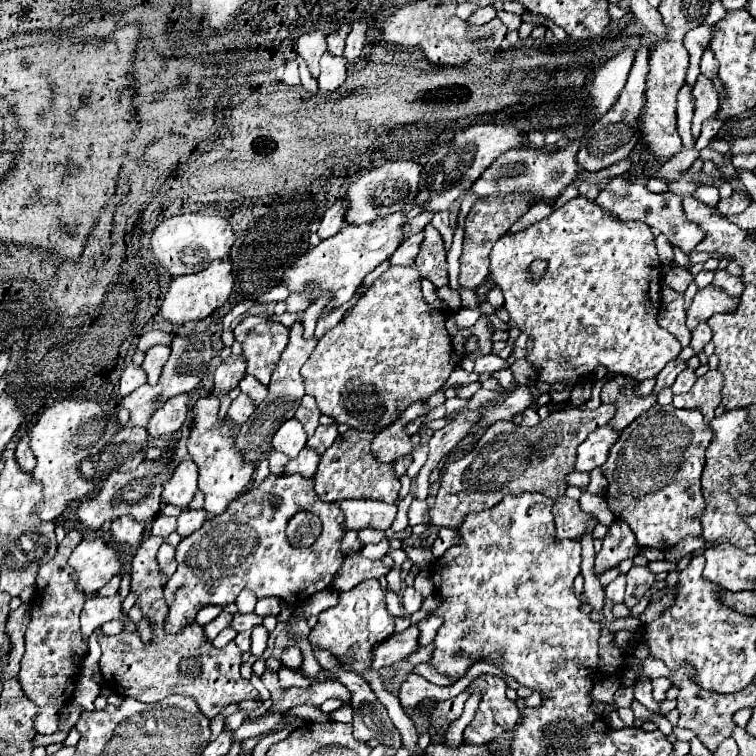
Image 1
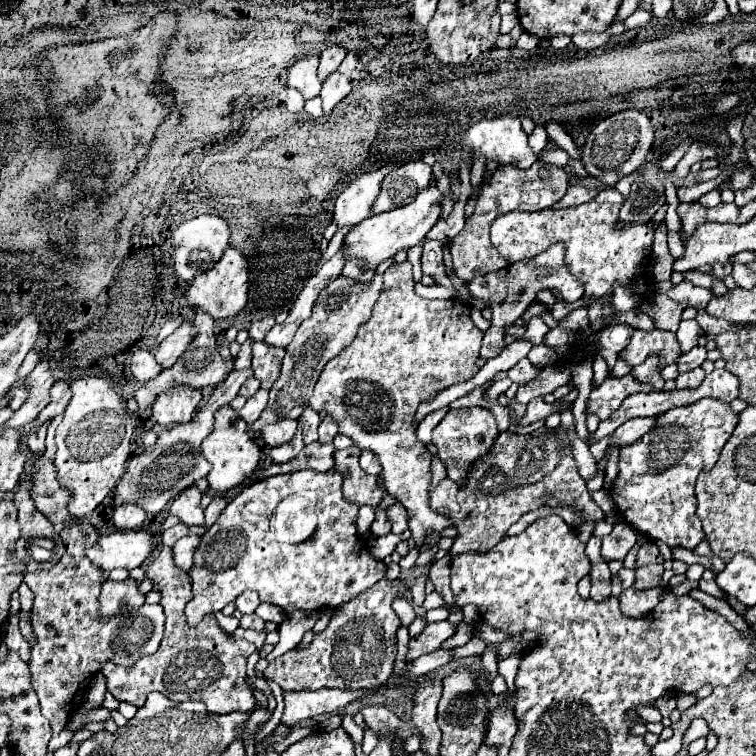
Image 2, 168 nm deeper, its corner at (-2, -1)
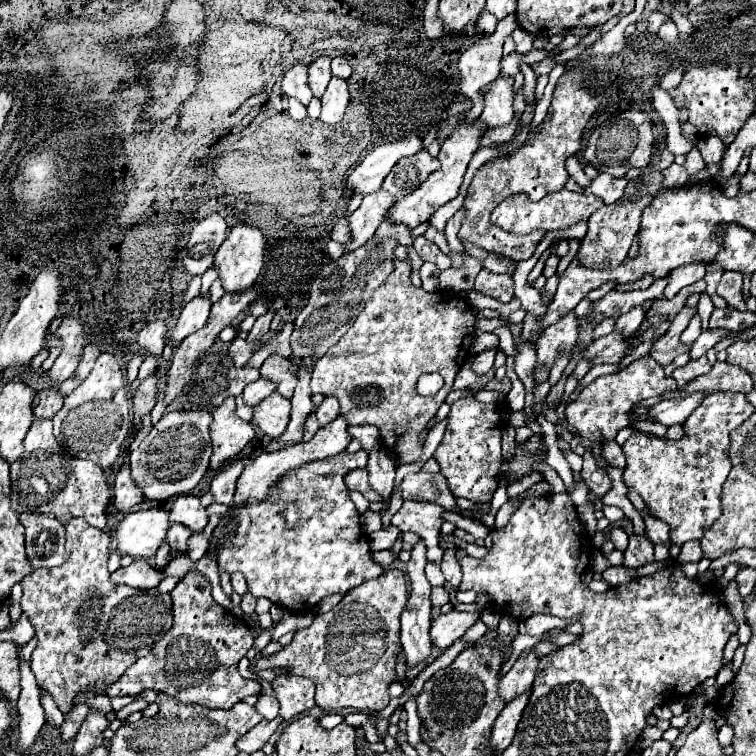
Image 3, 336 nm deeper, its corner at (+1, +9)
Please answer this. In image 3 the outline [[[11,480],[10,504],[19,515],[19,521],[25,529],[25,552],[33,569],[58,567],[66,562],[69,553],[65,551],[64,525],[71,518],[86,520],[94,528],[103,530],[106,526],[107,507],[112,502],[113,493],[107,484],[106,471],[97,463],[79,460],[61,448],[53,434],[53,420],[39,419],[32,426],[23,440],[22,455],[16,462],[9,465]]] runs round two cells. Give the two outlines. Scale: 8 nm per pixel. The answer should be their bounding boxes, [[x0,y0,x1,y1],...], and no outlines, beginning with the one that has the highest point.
[[9,419,113,530],[19,513,69,569]]

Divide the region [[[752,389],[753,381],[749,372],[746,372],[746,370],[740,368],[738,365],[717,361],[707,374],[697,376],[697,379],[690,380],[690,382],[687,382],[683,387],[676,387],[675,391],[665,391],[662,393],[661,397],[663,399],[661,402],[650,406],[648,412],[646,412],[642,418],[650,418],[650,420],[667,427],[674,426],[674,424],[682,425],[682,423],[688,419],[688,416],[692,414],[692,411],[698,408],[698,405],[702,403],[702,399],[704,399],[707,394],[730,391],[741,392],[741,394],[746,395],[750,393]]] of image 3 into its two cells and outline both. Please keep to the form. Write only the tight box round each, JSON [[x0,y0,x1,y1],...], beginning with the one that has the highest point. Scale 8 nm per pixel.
[[661,362,753,400],[642,393,706,427]]

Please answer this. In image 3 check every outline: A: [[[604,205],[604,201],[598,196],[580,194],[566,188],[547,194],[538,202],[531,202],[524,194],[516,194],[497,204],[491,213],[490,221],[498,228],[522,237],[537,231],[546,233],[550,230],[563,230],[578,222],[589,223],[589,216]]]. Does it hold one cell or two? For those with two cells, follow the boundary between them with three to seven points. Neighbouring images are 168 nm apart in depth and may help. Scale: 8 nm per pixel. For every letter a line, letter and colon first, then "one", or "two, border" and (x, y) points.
A: one

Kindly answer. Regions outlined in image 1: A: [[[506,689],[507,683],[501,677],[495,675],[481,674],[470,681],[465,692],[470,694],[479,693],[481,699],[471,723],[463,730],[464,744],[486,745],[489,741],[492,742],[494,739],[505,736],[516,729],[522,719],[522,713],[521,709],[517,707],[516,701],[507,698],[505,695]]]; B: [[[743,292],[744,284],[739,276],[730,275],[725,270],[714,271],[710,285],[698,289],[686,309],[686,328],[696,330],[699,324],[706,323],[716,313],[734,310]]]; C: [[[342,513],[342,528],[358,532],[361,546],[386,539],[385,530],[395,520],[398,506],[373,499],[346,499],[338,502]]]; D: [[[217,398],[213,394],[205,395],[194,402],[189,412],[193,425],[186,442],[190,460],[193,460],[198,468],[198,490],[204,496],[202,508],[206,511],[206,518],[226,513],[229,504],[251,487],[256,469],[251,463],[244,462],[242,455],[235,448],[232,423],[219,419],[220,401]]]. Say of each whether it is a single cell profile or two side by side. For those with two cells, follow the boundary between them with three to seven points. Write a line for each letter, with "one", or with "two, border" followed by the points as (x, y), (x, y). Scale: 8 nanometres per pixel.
A: one
B: two, border (710, 283), (728, 296), (738, 297)
C: two, border (384, 530), (367, 526), (357, 531)
D: one

